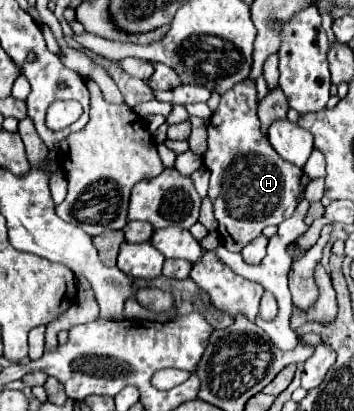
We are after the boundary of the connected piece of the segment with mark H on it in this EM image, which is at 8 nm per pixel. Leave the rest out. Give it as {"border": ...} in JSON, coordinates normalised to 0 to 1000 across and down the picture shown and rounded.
{"border":[[[689,192],[621,236],[616,270],[593,285],[593,309],[588,309],[588,367],[576,377],[576,401],[593,416],[588,479],[605,499],[605,528],[621,543],[616,567],[644,611],[684,611],[723,572],[740,567],[746,552],[791,547],[802,533],[814,533],[831,518],[859,470],[847,440],[853,411],[836,411],[836,401],[819,401],[768,363],[751,328],[740,328],[734,319],[723,260],[729,260],[723,207],[712,192]]]}

